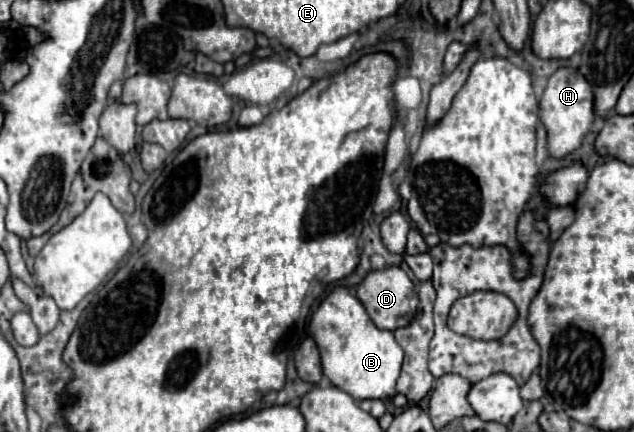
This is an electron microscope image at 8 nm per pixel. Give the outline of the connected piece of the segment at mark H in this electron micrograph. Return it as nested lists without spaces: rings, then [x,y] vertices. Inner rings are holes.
[[[563,67],[549,77],[549,83],[539,101],[539,119],[541,119],[541,127],[547,135],[545,149],[551,157],[561,159],[567,153],[573,153],[581,147],[583,135],[591,129],[591,125],[595,121],[595,113],[593,113],[591,85],[585,81],[585,77],[577,69]]]

